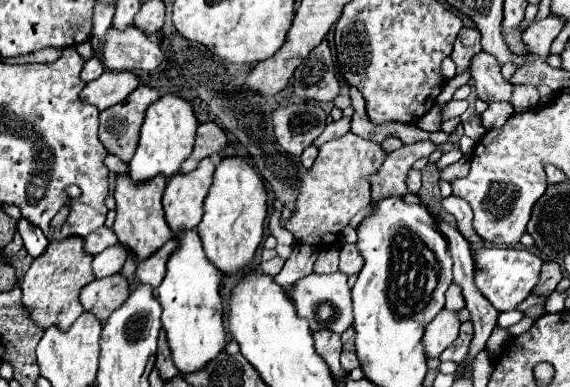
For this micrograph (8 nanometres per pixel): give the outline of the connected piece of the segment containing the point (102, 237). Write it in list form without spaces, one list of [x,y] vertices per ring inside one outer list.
[[[101,226],[99,230],[95,230],[93,234],[89,234],[89,236],[85,238],[85,250],[95,256],[95,254],[103,252],[105,248],[109,248],[109,246],[113,246],[113,244],[117,244],[117,242],[119,242],[119,240],[117,240],[115,232],[113,232],[111,228],[107,228],[107,226]]]

